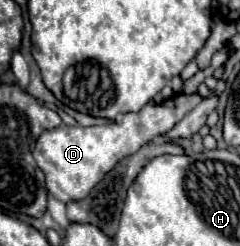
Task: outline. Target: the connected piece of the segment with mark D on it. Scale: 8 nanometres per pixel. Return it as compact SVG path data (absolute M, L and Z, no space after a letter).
M181 93L159 105L145 105L137 113L125 113L123 125L119 123L105 123L93 127L65 125L43 131L35 143L33 157L37 161L37 167L45 173L45 185L49 195L63 203L83 199L103 179L103 175L111 171L123 157L133 155L147 141L153 141L155 137L171 131L173 125L177 125L197 103L201 103L201 97L197 93L193 95Z

